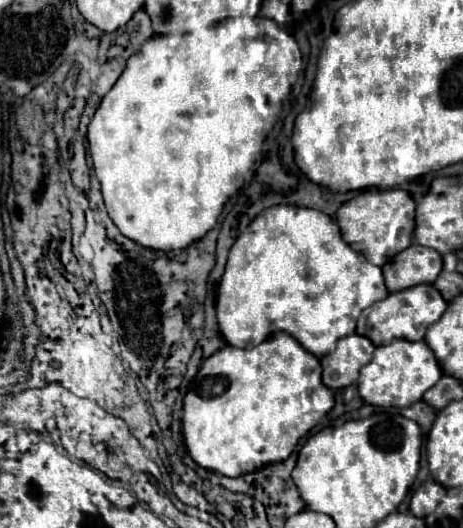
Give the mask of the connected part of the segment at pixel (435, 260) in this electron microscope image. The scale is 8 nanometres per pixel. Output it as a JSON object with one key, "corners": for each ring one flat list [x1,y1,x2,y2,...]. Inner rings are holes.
{"corners":[[410,245,382,267,388,291,402,291,420,283,434,283,442,271,442,257,430,247]]}

